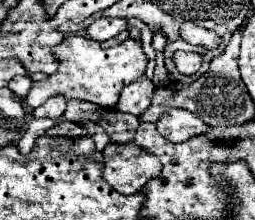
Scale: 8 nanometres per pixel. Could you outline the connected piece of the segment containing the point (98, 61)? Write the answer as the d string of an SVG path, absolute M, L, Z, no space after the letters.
M71 34L67 36L61 44L57 44L53 48L53 56L59 62L57 72L53 72L51 76L47 76L41 82L33 82L31 90L25 98L25 106L29 108L37 108L39 104L43 104L49 96L69 96L69 98L79 98L85 102L93 102L101 108L113 108L119 100L121 90L135 82L141 74L145 74L145 66L147 66L147 58L143 54L141 42L129 38L127 42L113 46L113 48L101 48L97 42Z

